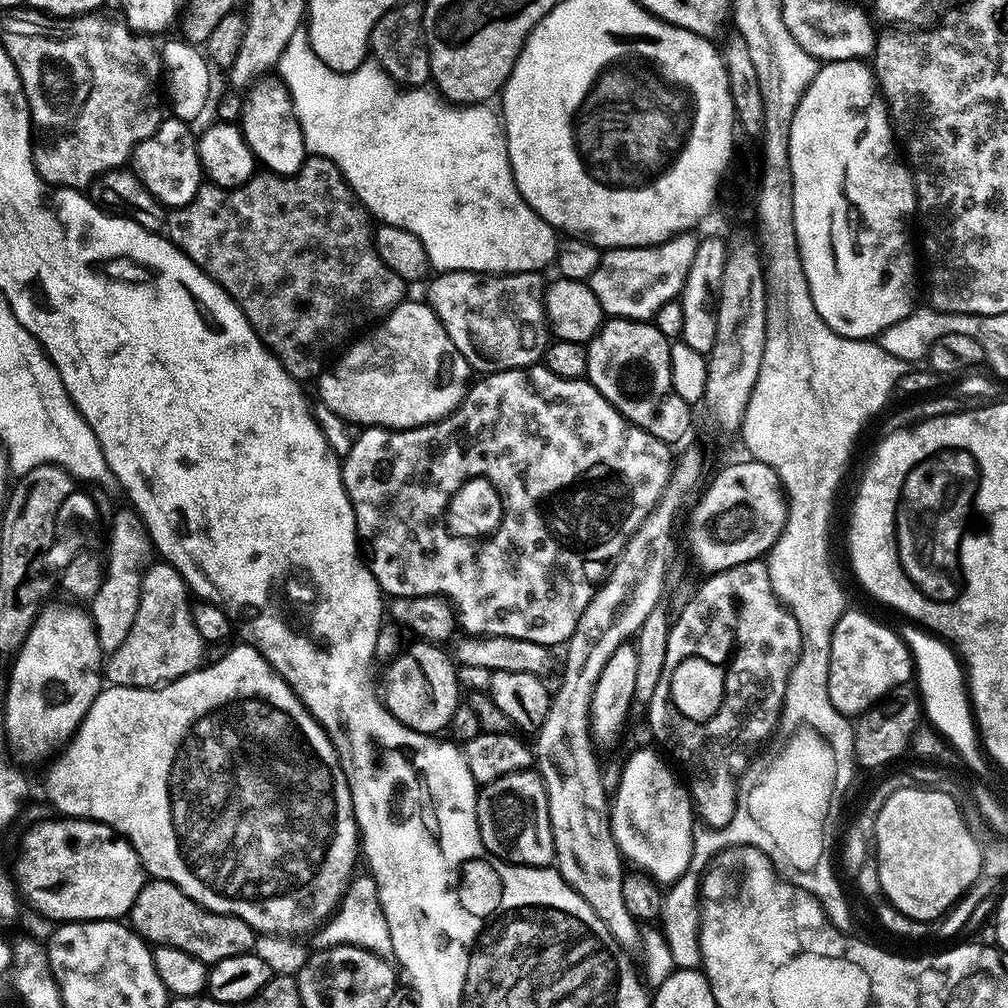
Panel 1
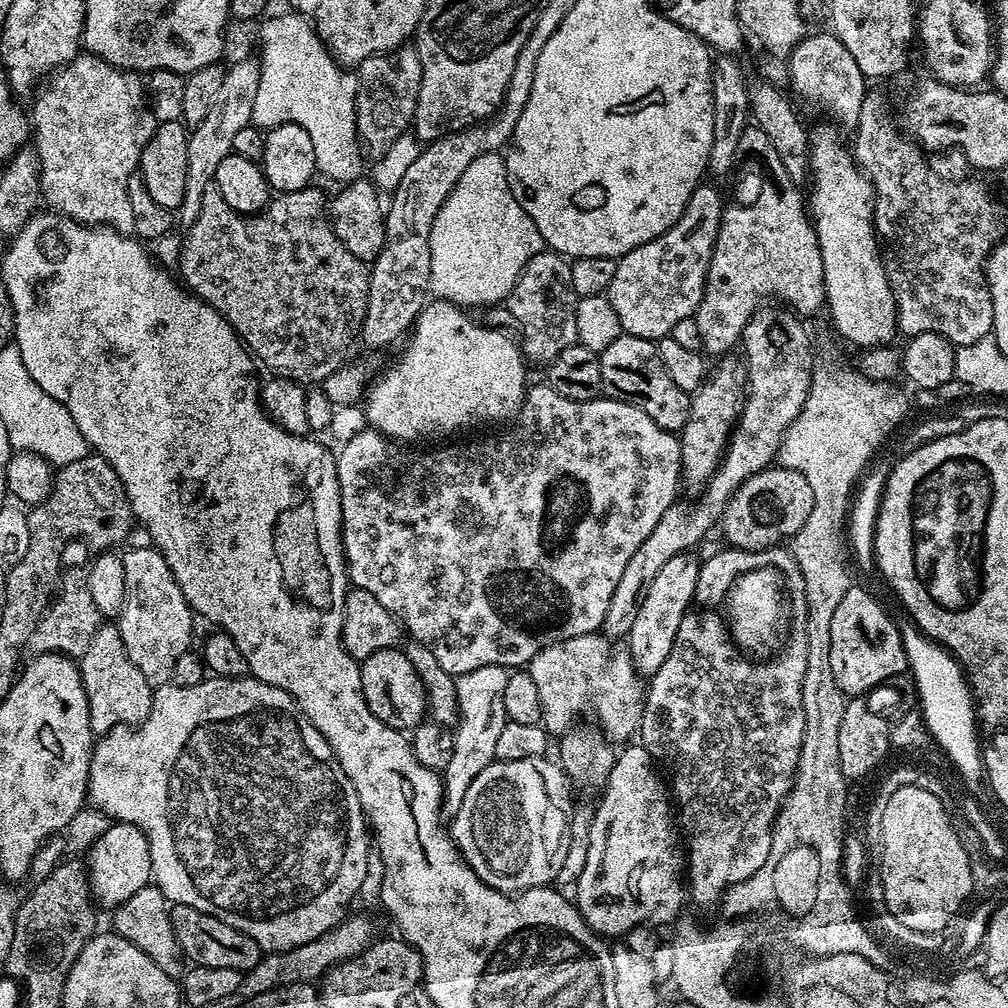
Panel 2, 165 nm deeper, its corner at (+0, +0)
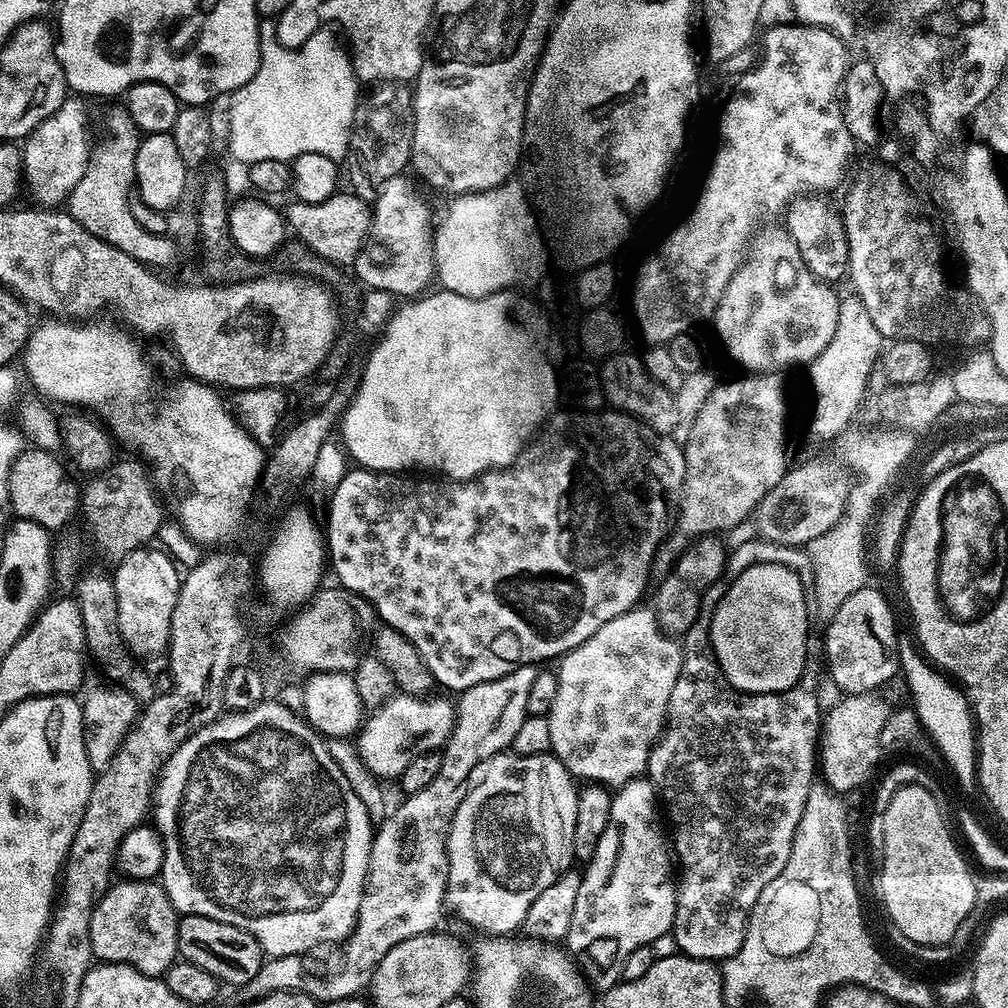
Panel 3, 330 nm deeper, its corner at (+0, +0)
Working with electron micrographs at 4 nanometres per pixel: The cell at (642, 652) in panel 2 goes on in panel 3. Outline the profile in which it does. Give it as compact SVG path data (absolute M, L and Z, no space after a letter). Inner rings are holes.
M719 535L701 536L700 539L676 559L671 572L659 581L660 589L656 592L654 611L660 627L669 634L683 634L690 630L692 623L700 613L700 602L704 591L725 575L728 567L729 549Z

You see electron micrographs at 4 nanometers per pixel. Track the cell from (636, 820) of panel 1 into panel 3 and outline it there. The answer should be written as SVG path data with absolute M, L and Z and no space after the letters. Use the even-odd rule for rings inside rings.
M637 778L619 789L612 796L610 822L606 822L606 830L598 842L598 850L594 850L594 858L590 858L581 875L566 948L597 993L610 990L618 983L622 976L622 966L626 958L634 954L634 950L655 945L655 940L667 937L672 930L676 913L674 864L670 859L670 844L666 839L665 829L664 832L660 829L656 812L658 816L658 793L652 787L651 780Z

